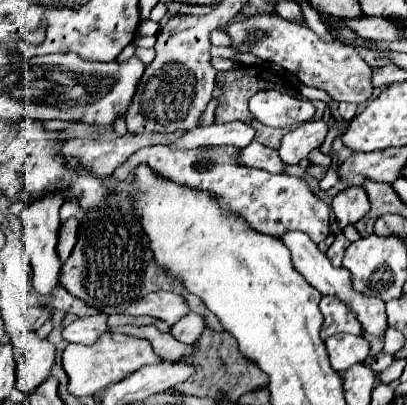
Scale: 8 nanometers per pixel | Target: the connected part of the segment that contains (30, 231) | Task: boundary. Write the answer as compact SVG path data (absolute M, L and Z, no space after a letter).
M54 191L54 193L44 195L42 199L26 205L19 215L22 223L21 241L25 252L30 255L30 261L34 267L34 289L44 295L50 295L60 279L60 265L62 263L56 257L56 241L58 241L58 229L60 229L58 211L60 211L62 203L64 203L64 195Z

